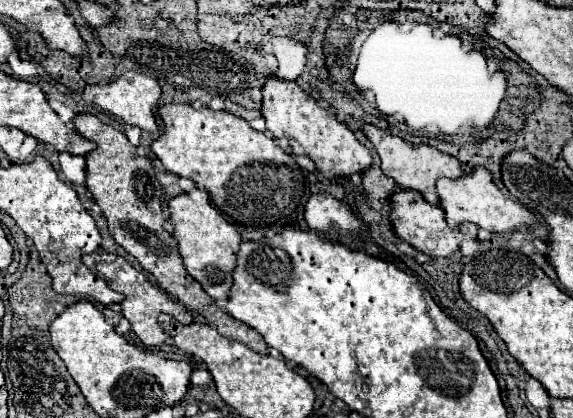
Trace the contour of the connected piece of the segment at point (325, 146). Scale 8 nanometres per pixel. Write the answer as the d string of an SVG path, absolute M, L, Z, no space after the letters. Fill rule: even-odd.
M268 78L262 92L262 116L266 120L266 130L272 132L274 138L286 138L292 154L308 156L324 178L342 180L354 174L362 174L370 168L370 150L358 142L342 122L336 120L334 112L318 106L318 102L310 98L296 82Z

